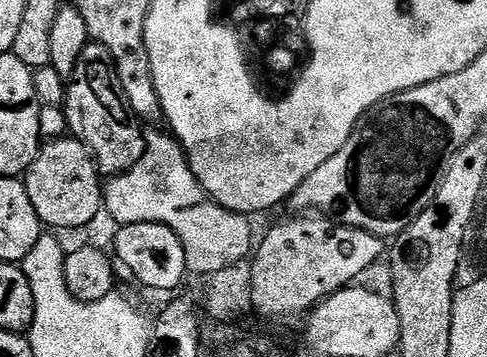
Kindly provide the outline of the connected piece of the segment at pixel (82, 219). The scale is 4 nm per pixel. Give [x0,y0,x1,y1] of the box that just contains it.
[22,138,104,228]

